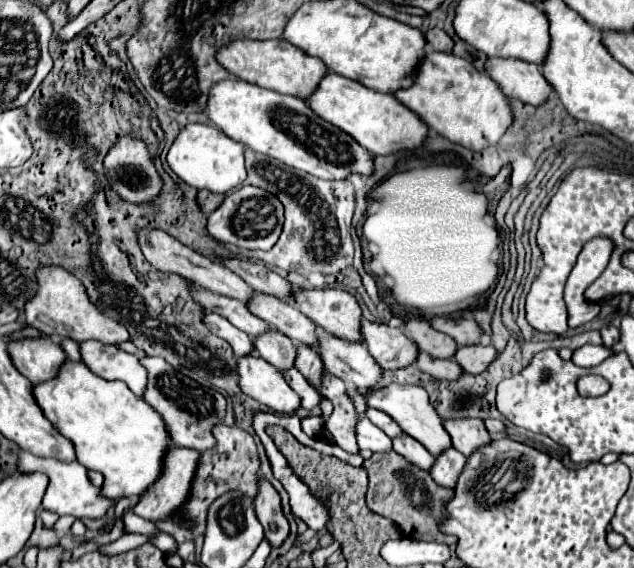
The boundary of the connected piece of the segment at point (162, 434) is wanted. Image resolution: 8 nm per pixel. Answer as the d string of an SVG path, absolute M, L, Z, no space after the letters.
M64 360L56 380L46 380L44 384L32 386L32 396L44 416L52 422L52 426L66 436L74 444L76 460L84 464L86 470L96 470L104 476L101 495L107 498L124 498L124 496L140 496L144 488L148 488L162 472L162 454L168 448L168 432L164 428L164 420L148 406L142 398L132 394L128 386L120 380L108 382L92 374L84 362Z

